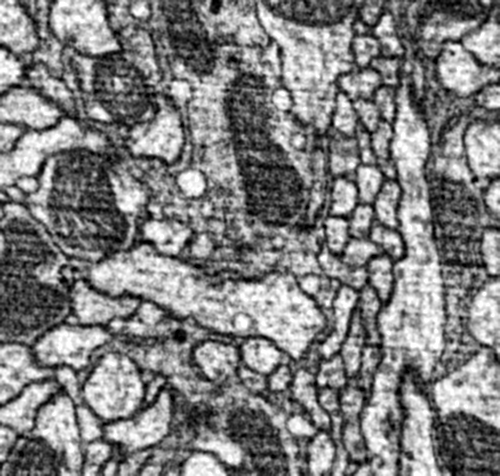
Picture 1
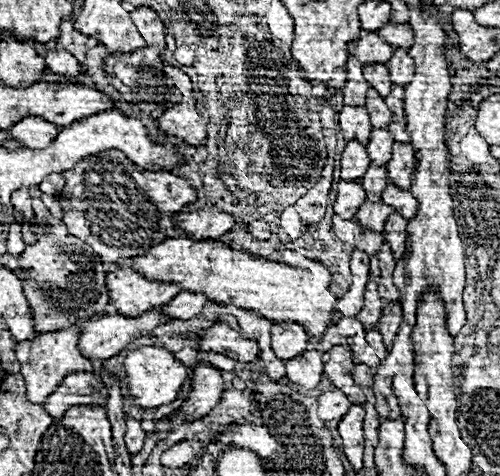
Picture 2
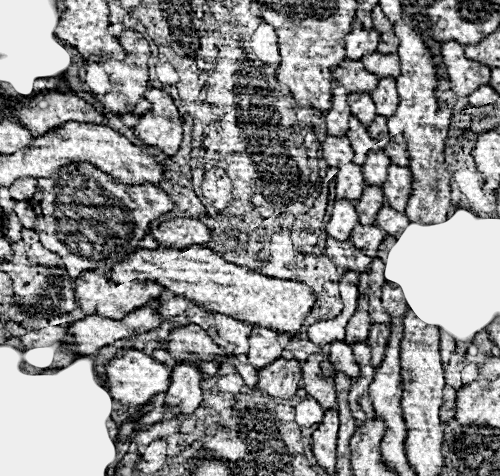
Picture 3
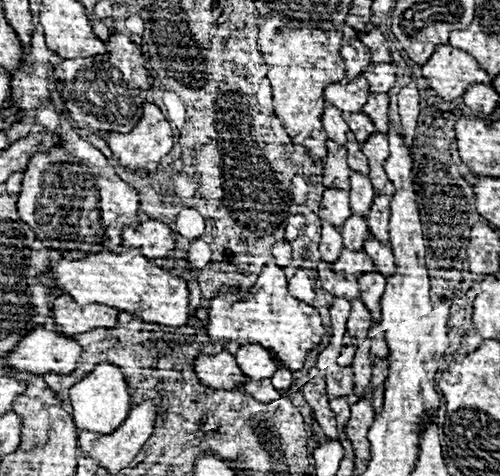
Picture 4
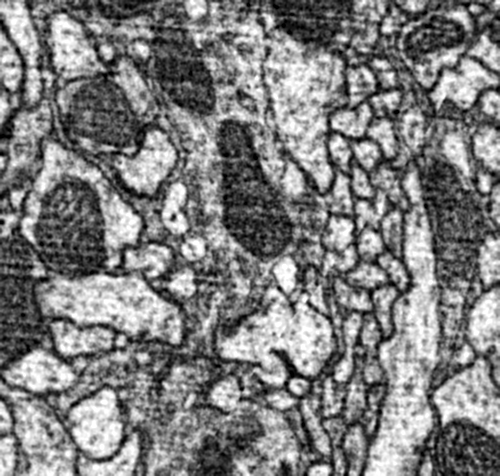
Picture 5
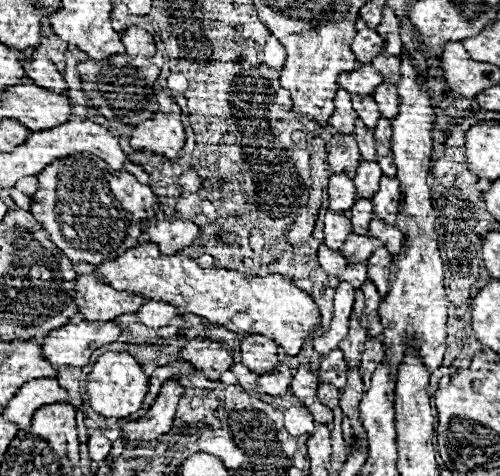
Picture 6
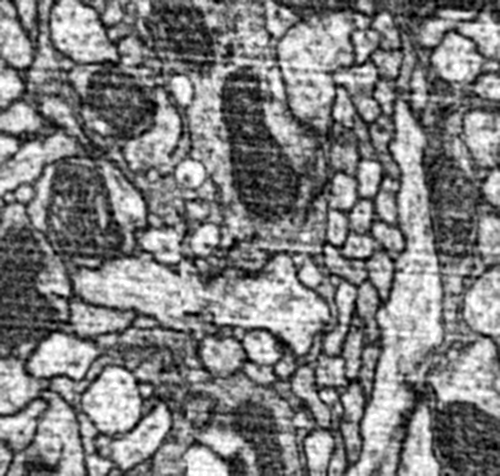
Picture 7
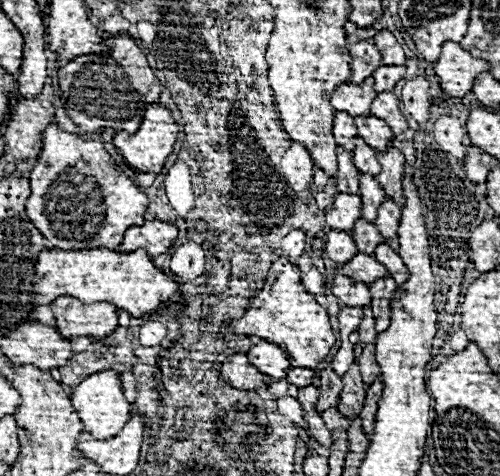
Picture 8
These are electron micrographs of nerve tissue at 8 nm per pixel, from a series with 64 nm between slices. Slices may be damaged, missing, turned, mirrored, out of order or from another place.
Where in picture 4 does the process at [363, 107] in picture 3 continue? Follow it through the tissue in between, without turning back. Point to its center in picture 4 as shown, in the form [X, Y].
[358, 123]

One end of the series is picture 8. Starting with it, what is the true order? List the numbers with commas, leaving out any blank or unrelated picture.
8, 5, 4, 7, 1, 6, 2, 3

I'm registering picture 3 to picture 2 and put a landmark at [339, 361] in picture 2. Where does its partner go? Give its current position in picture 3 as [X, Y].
[315, 372]

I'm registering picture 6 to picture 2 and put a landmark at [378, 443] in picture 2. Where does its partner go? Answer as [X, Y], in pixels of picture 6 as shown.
[344, 458]

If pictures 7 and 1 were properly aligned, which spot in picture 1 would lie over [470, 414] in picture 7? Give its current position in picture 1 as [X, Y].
[471, 423]

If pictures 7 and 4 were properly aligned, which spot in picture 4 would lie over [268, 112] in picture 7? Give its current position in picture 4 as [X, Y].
[260, 125]

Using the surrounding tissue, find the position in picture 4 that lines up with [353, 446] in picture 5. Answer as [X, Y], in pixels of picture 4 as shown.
[360, 430]

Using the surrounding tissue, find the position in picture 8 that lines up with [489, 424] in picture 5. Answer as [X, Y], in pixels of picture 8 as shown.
[487, 411]

